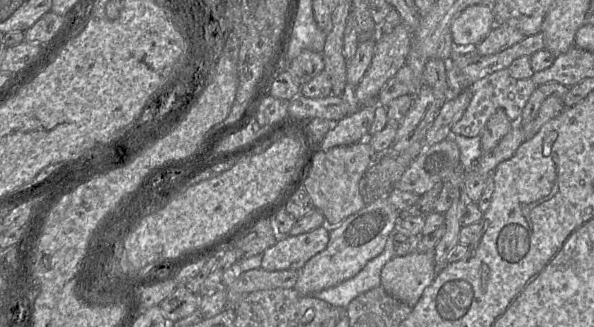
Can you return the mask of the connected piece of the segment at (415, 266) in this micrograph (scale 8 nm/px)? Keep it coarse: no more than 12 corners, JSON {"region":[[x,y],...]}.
{"region":[[434,252],[395,256],[380,286],[413,307],[436,274]]}

